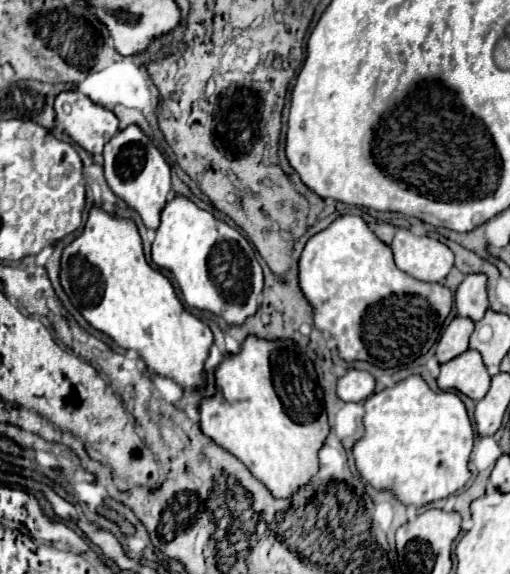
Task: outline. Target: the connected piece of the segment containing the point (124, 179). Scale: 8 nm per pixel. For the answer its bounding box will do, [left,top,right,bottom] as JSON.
[102,126,170,230]

